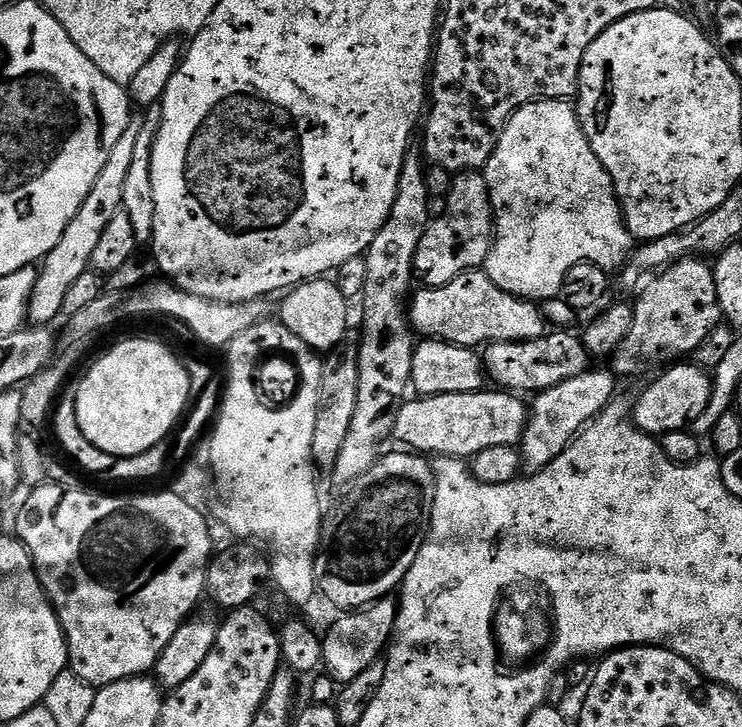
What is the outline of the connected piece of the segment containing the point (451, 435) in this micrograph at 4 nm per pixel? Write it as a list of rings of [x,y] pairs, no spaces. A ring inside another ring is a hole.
[[[488,391],[417,395],[416,400],[405,399],[395,411],[392,436],[400,439],[405,449],[432,458],[471,458],[482,450],[490,450],[490,446],[519,445],[524,439],[524,428],[528,425],[529,405],[523,404],[520,401],[523,399],[511,391]]]

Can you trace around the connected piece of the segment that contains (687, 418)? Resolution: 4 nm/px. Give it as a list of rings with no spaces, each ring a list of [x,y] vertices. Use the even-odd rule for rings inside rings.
[[[693,362],[673,363],[665,367],[656,378],[645,392],[634,400],[632,421],[648,436],[660,438],[666,432],[687,429],[696,421],[698,414],[706,410],[712,393],[712,378],[709,369]]]

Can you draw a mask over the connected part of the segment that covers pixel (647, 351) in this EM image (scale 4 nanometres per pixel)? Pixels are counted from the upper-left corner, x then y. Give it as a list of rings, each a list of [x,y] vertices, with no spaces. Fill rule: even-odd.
[[[695,255],[685,256],[683,260],[675,260],[667,268],[657,271],[652,280],[640,292],[640,297],[634,300],[634,322],[630,325],[630,334],[626,334],[618,350],[610,357],[611,371],[617,377],[644,376],[647,372],[655,373],[681,358],[688,358],[702,346],[707,336],[722,323],[718,290],[714,286],[713,265],[704,258]]]

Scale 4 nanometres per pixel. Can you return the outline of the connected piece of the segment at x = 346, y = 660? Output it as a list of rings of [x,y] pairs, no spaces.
[[[385,598],[367,604],[364,608],[345,611],[323,633],[324,663],[323,671],[343,686],[354,681],[354,678],[366,670],[371,663],[381,659],[392,639],[392,632],[396,629],[396,610],[398,604],[395,599]]]

